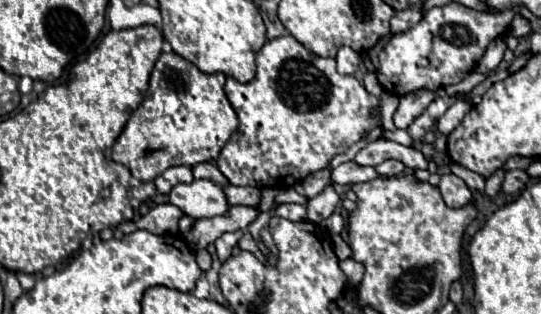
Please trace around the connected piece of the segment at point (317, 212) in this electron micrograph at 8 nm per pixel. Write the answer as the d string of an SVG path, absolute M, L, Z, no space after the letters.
M331 185L325 187L319 195L309 199L309 203L307 203L307 221L319 225L323 219L327 219L335 211L337 203L339 203L339 195L335 193L335 189Z

